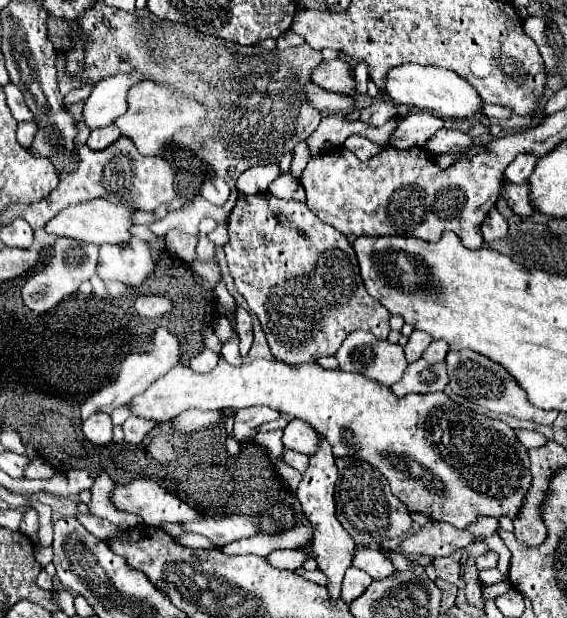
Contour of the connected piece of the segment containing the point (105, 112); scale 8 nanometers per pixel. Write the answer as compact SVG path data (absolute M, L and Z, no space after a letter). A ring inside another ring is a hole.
M135 70L111 74L103 78L99 84L95 84L83 108L83 120L87 122L87 126L95 130L113 124L115 118L127 112L127 92L135 84L141 84L145 80L145 74L141 70Z

